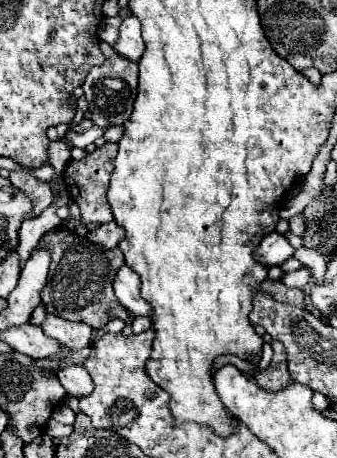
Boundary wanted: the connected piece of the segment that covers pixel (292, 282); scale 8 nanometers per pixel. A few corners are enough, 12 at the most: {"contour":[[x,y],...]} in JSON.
{"contour":[[306,268],[284,272],[280,282],[288,288],[304,288],[310,280]]}

